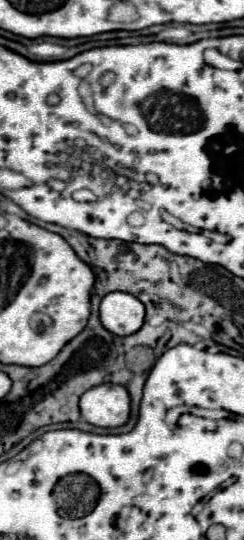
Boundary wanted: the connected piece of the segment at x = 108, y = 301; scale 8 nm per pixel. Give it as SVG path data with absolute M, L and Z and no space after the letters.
M109 292L99 306L101 324L115 336L135 334L145 322L145 306L127 292Z

